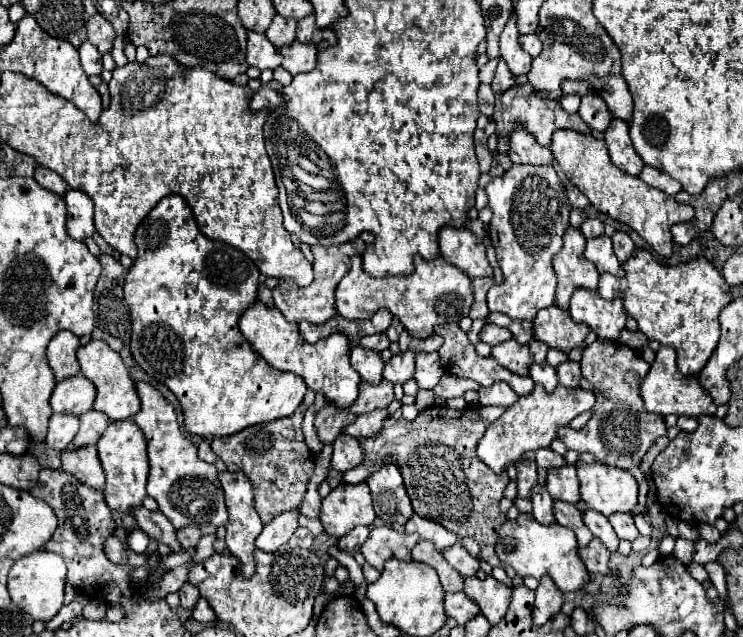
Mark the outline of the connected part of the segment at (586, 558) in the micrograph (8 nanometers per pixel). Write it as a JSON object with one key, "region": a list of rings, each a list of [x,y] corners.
{"region":[[[594,538],[586,548],[580,550],[580,558],[590,574],[606,574],[608,572],[610,550],[598,538]]]}

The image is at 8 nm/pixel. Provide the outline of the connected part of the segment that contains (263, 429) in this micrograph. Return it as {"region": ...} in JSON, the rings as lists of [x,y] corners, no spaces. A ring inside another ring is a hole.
{"region":[[[298,406],[298,410],[288,418],[256,424],[228,438],[212,438],[212,450],[226,468],[242,470],[250,478],[256,512],[264,524],[268,524],[274,516],[300,506],[308,480],[314,472],[314,454],[308,450],[302,434],[304,412],[306,408]]]}

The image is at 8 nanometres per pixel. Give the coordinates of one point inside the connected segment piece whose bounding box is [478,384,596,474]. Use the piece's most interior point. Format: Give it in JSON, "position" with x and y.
{"position":[530,424]}

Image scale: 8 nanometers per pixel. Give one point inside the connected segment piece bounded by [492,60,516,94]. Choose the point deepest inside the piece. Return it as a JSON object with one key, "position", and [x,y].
{"position":[503,79]}

